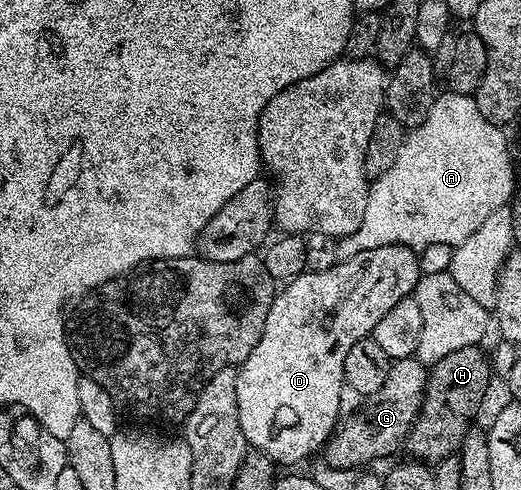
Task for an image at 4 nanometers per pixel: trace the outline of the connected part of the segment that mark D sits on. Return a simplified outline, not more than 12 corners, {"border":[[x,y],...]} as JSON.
{"border":[[378,245],[277,290],[240,364],[249,448],[300,463],[337,430],[346,353],[416,290]]}

